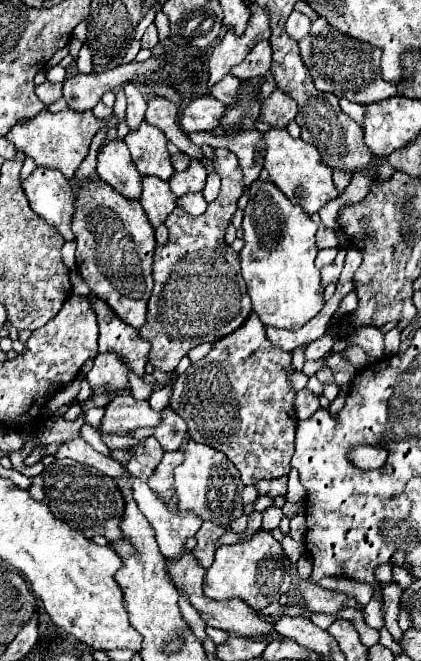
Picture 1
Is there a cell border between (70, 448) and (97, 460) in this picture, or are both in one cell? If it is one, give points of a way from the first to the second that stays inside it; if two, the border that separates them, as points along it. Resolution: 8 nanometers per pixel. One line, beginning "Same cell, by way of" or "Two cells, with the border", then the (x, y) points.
Same cell, by way of (84, 453)

